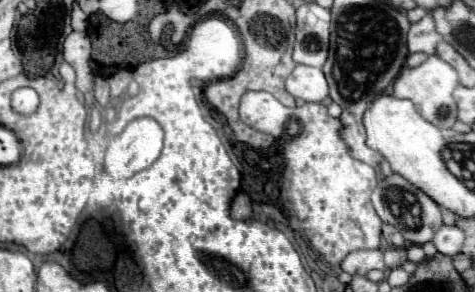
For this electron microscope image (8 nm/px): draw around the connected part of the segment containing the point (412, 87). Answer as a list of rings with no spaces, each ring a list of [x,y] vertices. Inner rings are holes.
[[[429,56],[421,66],[401,70],[401,76],[395,80],[393,94],[397,98],[411,100],[427,122],[439,128],[451,128],[457,120],[457,106],[453,100],[453,90],[457,86],[459,86],[459,80],[455,70],[451,70],[451,66],[447,66],[447,62],[443,62],[439,56]]]

